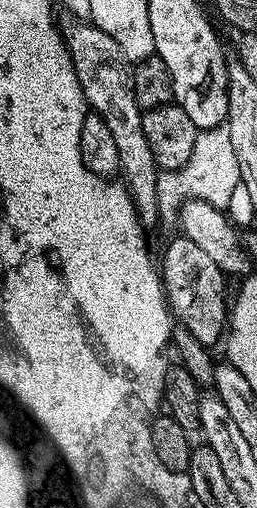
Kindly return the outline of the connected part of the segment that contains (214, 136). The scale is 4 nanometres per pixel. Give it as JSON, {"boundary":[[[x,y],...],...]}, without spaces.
{"boundary":[[[228,126],[209,127],[197,134],[194,152],[182,169],[161,171],[157,177],[157,210],[160,220],[173,224],[178,220],[181,207],[189,199],[205,200],[213,207],[226,210],[239,177],[239,161],[232,148]]]}

